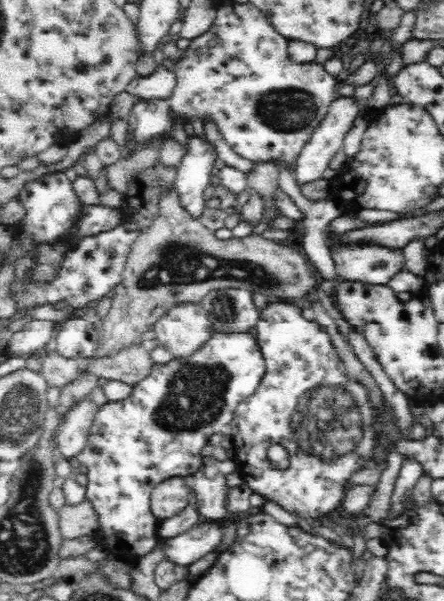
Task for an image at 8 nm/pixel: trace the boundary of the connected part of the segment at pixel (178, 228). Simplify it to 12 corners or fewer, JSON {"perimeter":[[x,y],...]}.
{"perimeter":[[157,186],[98,355],[141,343],[213,290],[304,298],[324,280],[293,246],[219,240]]}

